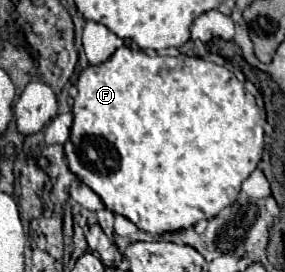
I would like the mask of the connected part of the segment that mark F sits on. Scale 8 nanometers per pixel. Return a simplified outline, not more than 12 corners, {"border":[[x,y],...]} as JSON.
{"border":[[123,45],[69,169],[161,235],[235,203],[266,120],[229,69]]}

